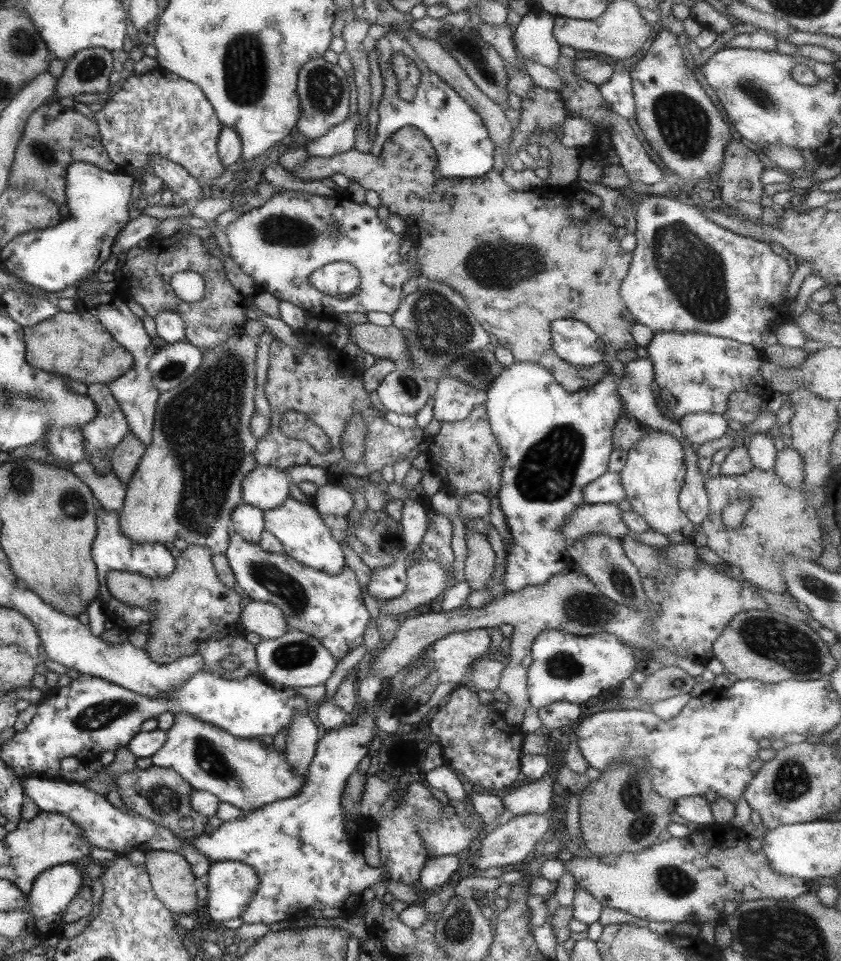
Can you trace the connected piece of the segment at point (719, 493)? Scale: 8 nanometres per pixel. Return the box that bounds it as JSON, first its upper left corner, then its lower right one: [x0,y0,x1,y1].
[700,468,822,593]

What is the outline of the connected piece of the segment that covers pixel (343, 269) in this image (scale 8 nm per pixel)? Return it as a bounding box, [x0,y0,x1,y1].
[309,261,360,296]

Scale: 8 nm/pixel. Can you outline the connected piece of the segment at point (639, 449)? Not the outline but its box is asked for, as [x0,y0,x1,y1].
[618,429,694,541]

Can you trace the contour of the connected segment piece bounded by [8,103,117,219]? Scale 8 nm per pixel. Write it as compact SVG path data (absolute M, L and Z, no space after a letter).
M45 103L39 106L29 115L16 144L15 155L9 172L8 186L15 191L21 191L21 193L23 191L35 191L35 193L47 196L53 204L57 205L58 213L64 219L68 215L64 195L66 171L72 162L86 162L100 168L100 170L105 170L105 172L117 173L117 165L109 160L108 154L103 150L99 139L97 125L94 124L89 114L81 108L65 103Z

